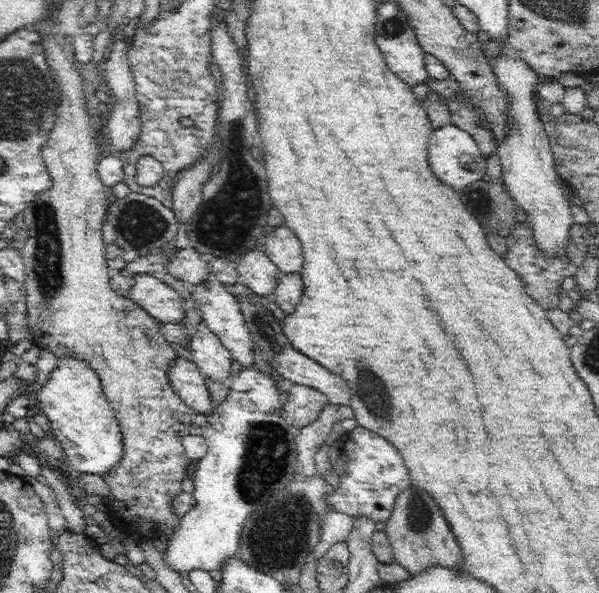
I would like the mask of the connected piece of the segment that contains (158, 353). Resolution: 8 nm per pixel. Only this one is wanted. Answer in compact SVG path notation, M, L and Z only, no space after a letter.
M54 30L50 35L41 37L43 37L42 46L44 46L44 54L46 54L46 63L50 66L50 72L52 72L52 76L54 76L54 80L56 80L56 84L58 84L61 101L58 110L56 110L56 123L54 123L54 127L52 127L52 131L50 131L50 135L48 135L48 139L46 139L46 143L42 145L42 151L40 151L44 164L46 164L46 168L48 168L50 178L52 178L52 187L46 189L46 191L39 192L39 194L32 199L32 203L28 204L28 207L23 211L25 215L24 220L27 225L26 236L28 240L22 244L23 249L20 250L20 254L25 265L25 277L22 283L22 289L27 305L27 326L29 331L33 333L33 344L38 350L48 349L48 351L52 352L57 358L64 356L82 358L82 360L90 364L92 370L98 374L104 395L108 402L110 402L118 418L122 433L122 444L124 444L124 453L122 453L120 463L103 477L109 489L109 494L106 498L109 505L109 513L114 521L116 521L116 527L120 529L122 535L128 536L130 533L137 533L138 540L148 541L154 537L154 533L157 533L158 529L170 535L174 532L174 529L178 527L178 523L180 522L181 517L175 513L175 509L172 508L171 504L178 498L178 495L183 492L183 483L187 479L188 466L192 461L185 453L182 439L190 435L190 427L192 427L192 419L196 411L182 401L182 398L173 390L168 379L168 370L170 369L171 363L178 357L178 347L165 340L160 329L160 321L154 319L143 307L140 307L129 297L120 295L111 286L111 278L108 276L109 267L108 264L106 264L105 258L106 245L104 244L101 230L102 225L107 221L108 201L106 193L104 192L106 191L104 188L105 185L102 183L97 170L99 160L101 159L101 151L98 148L98 144L96 144L96 137L102 127L97 123L96 118L94 118L93 111L87 109L86 92L88 89L86 88L85 80L80 75L79 69L81 64L76 61L75 55L73 54L72 39L63 38Z

